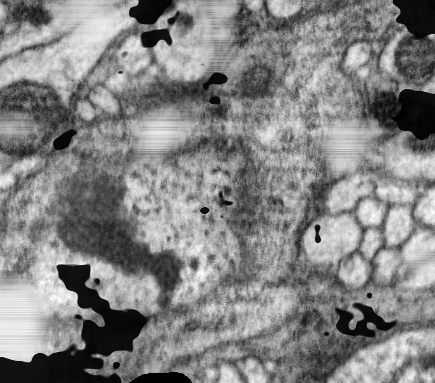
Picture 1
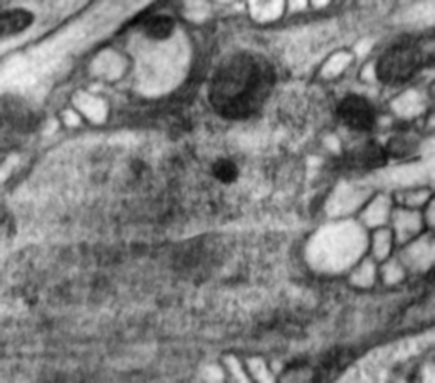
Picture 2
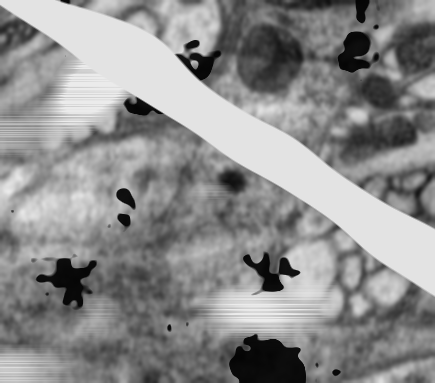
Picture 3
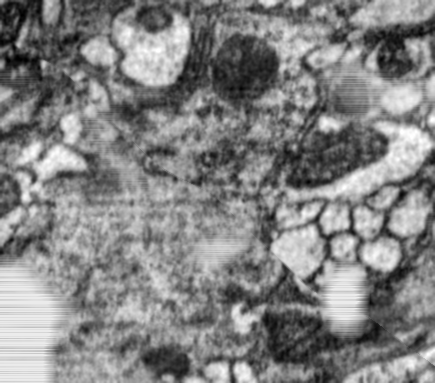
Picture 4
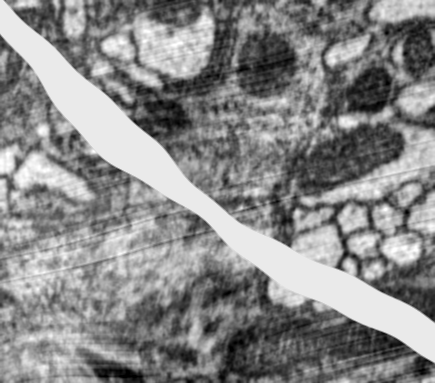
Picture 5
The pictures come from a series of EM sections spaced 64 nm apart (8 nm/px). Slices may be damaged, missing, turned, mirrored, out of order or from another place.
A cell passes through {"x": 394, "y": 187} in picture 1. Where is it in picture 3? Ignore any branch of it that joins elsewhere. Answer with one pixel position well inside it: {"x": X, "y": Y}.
{"x": 412, "y": 184}

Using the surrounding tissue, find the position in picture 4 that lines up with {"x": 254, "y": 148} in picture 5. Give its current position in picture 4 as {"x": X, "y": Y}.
{"x": 232, "y": 151}

